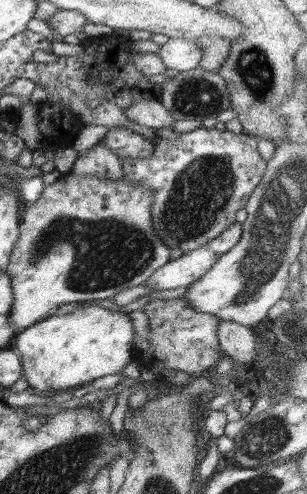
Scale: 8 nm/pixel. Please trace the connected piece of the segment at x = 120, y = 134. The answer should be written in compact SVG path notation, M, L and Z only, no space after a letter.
M125 126L111 130L97 144L105 145L121 160L149 157L155 149L153 142L145 139L141 134L135 134Z

